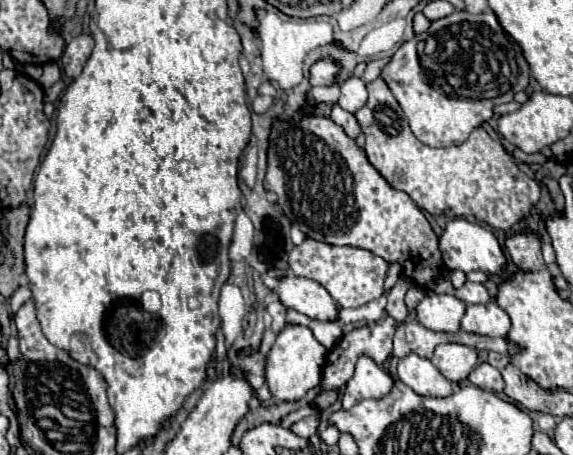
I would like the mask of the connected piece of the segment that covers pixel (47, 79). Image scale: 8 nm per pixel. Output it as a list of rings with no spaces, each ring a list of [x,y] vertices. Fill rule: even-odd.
[[[46,63],[46,65],[44,65],[44,73],[42,73],[42,77],[38,79],[38,85],[40,85],[42,89],[46,89],[46,87],[54,85],[58,79],[60,79],[60,67],[58,67],[56,63]]]

